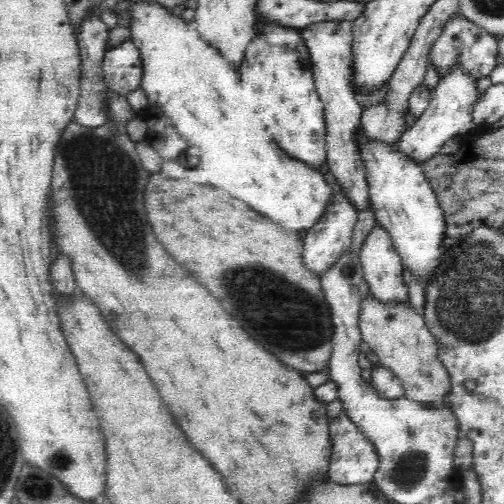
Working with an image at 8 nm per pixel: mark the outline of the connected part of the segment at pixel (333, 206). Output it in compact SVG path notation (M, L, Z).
M334 187L333 197L329 205L317 220L317 223L306 231L306 237L302 244L303 264L306 265L309 272L314 273L315 276L321 279L332 268L332 265L338 264L340 257L350 249L354 225L357 222L358 215L356 207L342 193L341 188Z

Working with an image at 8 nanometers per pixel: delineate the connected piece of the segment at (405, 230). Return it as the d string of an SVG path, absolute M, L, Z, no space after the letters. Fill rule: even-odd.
M360 124L356 132L358 151L365 165L369 201L377 224L390 235L394 248L404 268L419 281L429 282L437 266L448 238L444 236L444 215L438 205L436 193L430 188L421 163L404 154L398 142L372 140Z

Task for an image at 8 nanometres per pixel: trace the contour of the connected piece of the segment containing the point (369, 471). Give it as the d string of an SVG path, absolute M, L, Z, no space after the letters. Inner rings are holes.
M346 413L330 420L329 441L330 480L346 485L363 485L373 480L378 468L377 452Z

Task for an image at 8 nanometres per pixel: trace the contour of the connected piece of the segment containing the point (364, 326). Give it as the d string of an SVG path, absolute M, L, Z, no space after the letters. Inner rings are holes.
M369 295L359 308L359 322L363 341L368 344L369 350L378 356L378 364L389 368L400 379L404 398L430 405L431 409L438 408L439 405L442 405L442 408L451 408L450 399L448 399L451 380L446 367L439 359L436 340L429 332L423 315L418 314L410 303L405 305L383 304Z

